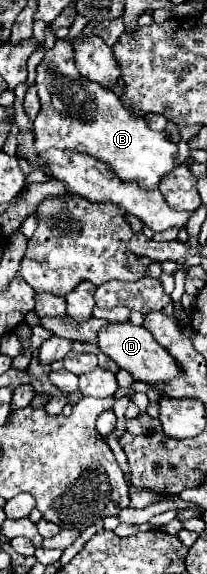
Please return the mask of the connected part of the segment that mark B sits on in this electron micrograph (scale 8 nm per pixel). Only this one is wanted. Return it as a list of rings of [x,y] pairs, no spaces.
[[[57,40],[45,54],[37,66],[35,86],[41,98],[41,112],[33,122],[33,142],[37,150],[71,148],[91,154],[109,164],[119,178],[139,180],[145,188],[157,186],[157,182],[161,182],[169,170],[181,166],[177,160],[177,144],[165,130],[151,130],[147,118],[129,114],[129,108],[123,106],[117,94],[97,86],[97,82],[89,82],[79,74],[69,40]]]

